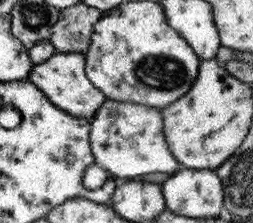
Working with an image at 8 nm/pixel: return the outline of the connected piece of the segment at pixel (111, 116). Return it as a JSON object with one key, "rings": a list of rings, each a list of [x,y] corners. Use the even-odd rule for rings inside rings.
{"rings":[[[108,99],[103,107],[90,118],[90,143],[96,164],[117,178],[132,180],[144,174],[174,172],[180,170],[180,164],[170,154],[164,132],[162,116],[158,109],[139,103],[122,103]]]}

